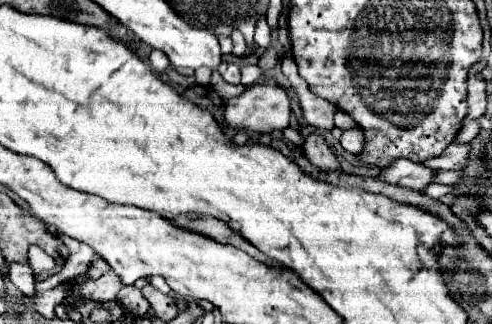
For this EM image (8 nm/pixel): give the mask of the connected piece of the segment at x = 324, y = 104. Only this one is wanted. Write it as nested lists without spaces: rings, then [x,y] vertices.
[[[307,85],[295,89],[297,97],[299,97],[299,105],[303,109],[303,117],[309,125],[321,129],[321,131],[333,131],[333,117],[335,117],[335,111],[337,107],[331,105],[329,101],[325,99],[319,99],[317,95],[309,93]]]

